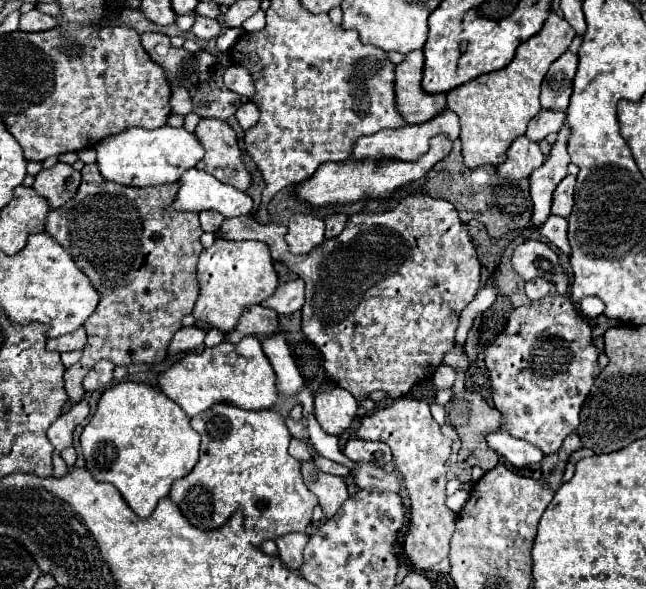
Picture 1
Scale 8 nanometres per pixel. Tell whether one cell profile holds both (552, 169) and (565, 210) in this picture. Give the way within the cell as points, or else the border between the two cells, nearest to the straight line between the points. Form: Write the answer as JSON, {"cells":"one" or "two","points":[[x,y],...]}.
{"cells":"two","points":[[550,215],[550,209],[553,203],[553,194],[555,188],[557,188],[559,182],[563,180],[563,178],[568,173]]}

